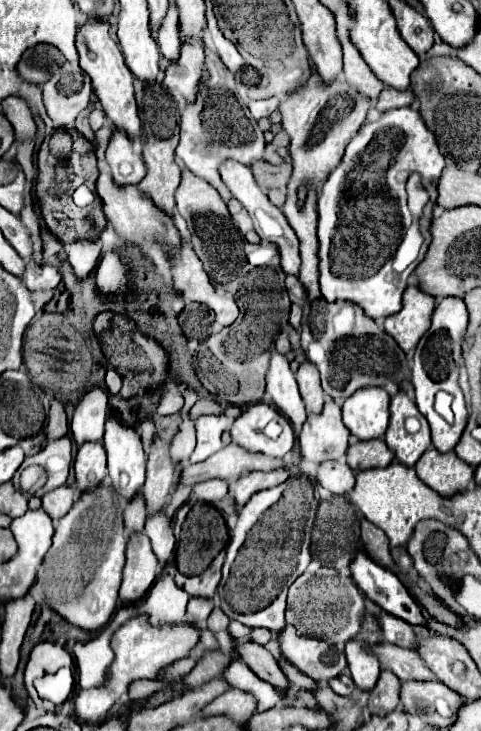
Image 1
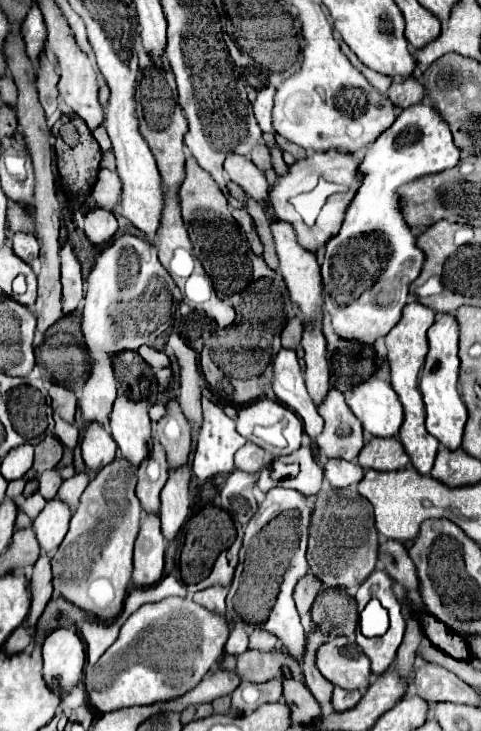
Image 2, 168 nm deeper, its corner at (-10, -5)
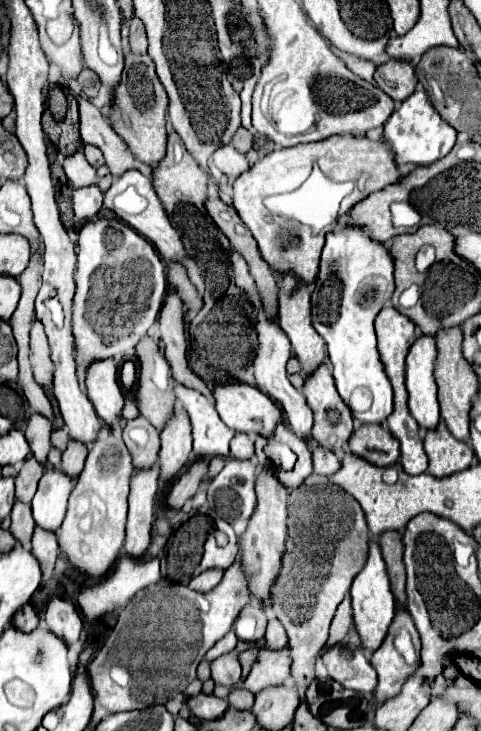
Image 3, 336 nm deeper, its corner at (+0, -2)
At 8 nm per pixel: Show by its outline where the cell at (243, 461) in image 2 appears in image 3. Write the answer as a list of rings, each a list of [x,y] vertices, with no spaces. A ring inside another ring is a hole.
[[[238,432],[232,438],[232,444],[230,444],[230,456],[232,458],[240,458],[240,460],[252,458],[254,456],[254,440],[248,434]]]

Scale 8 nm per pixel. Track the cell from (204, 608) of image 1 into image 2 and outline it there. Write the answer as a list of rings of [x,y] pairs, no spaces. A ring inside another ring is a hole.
[[[208,587],[208,589],[204,589],[204,591],[194,593],[194,601],[196,601],[198,605],[206,607],[208,611],[214,611],[214,613],[218,613],[218,615],[224,615],[224,613],[226,613],[226,605],[224,605],[226,593],[228,593],[226,587]]]

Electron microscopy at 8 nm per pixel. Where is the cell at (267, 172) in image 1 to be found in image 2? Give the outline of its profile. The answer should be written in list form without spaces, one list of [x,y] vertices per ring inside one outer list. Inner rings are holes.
[[[264,143],[258,145],[258,147],[254,147],[250,159],[252,159],[252,163],[254,163],[258,169],[262,169],[262,171],[272,169],[272,157],[270,157],[270,151],[266,149]]]

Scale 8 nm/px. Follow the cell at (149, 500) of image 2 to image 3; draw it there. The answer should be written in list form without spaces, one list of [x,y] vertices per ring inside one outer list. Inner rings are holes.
[[[138,416],[134,420],[128,420],[122,432],[122,438],[132,454],[134,468],[150,468],[158,460],[160,452],[160,432],[144,420],[144,416]]]

